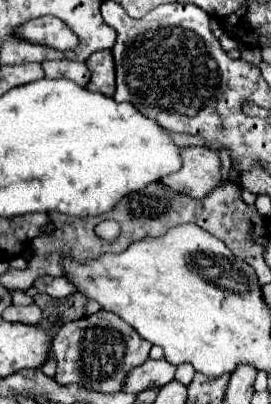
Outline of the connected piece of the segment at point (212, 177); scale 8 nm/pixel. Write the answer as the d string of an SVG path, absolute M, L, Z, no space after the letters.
M183 147L183 167L175 175L167 175L163 183L177 193L193 199L205 199L225 181L221 177L221 159L209 147Z

